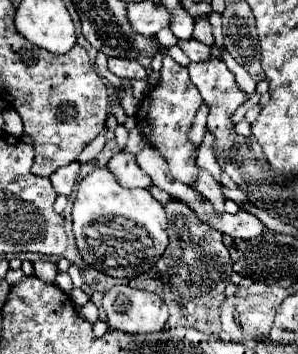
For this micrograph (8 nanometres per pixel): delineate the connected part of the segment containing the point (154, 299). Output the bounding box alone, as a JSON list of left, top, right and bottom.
[101,285,167,333]

